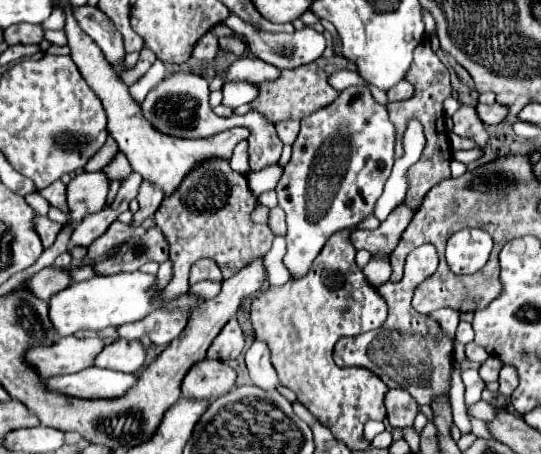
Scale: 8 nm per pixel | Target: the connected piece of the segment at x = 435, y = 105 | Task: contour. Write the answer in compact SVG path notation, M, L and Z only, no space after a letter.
M421 43L415 49L415 59L413 65L407 73L407 81L415 85L415 95L411 99L405 101L397 101L397 103L389 103L389 117L391 123L397 129L397 143L395 143L395 157L399 159L403 155L403 133L407 127L407 121L417 119L423 125L423 135L425 135L425 151L421 155L421 159L411 167L409 171L409 191L405 197L405 203L411 209L417 209L425 197L425 193L437 185L439 181L451 177L449 171L449 161L451 161L451 145L449 145L449 137L445 133L445 115L443 115L443 99L451 95L451 83L449 83L449 71L447 67L439 61L439 57L431 51L429 43Z

